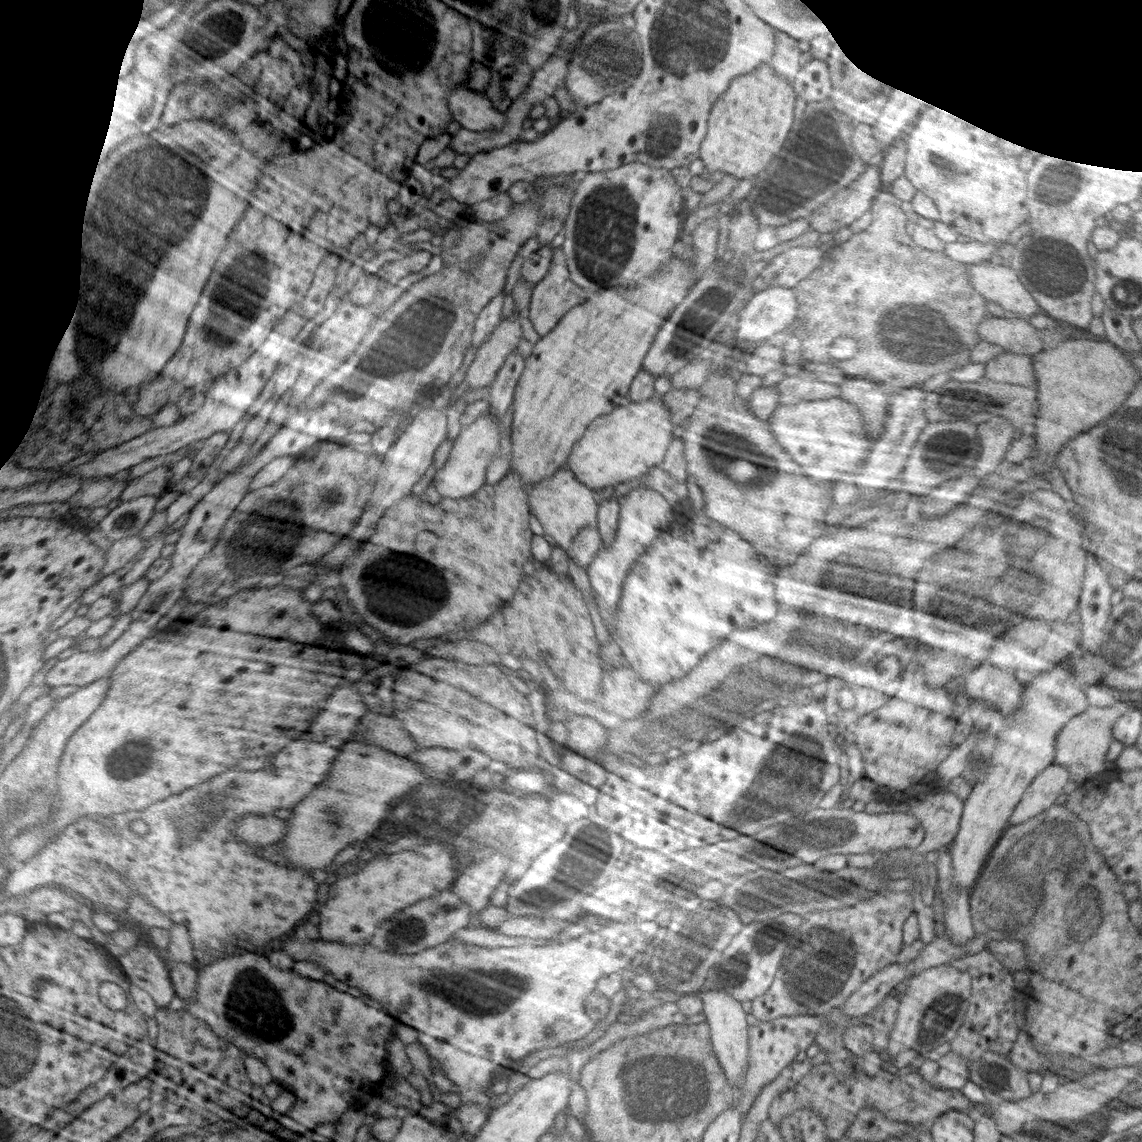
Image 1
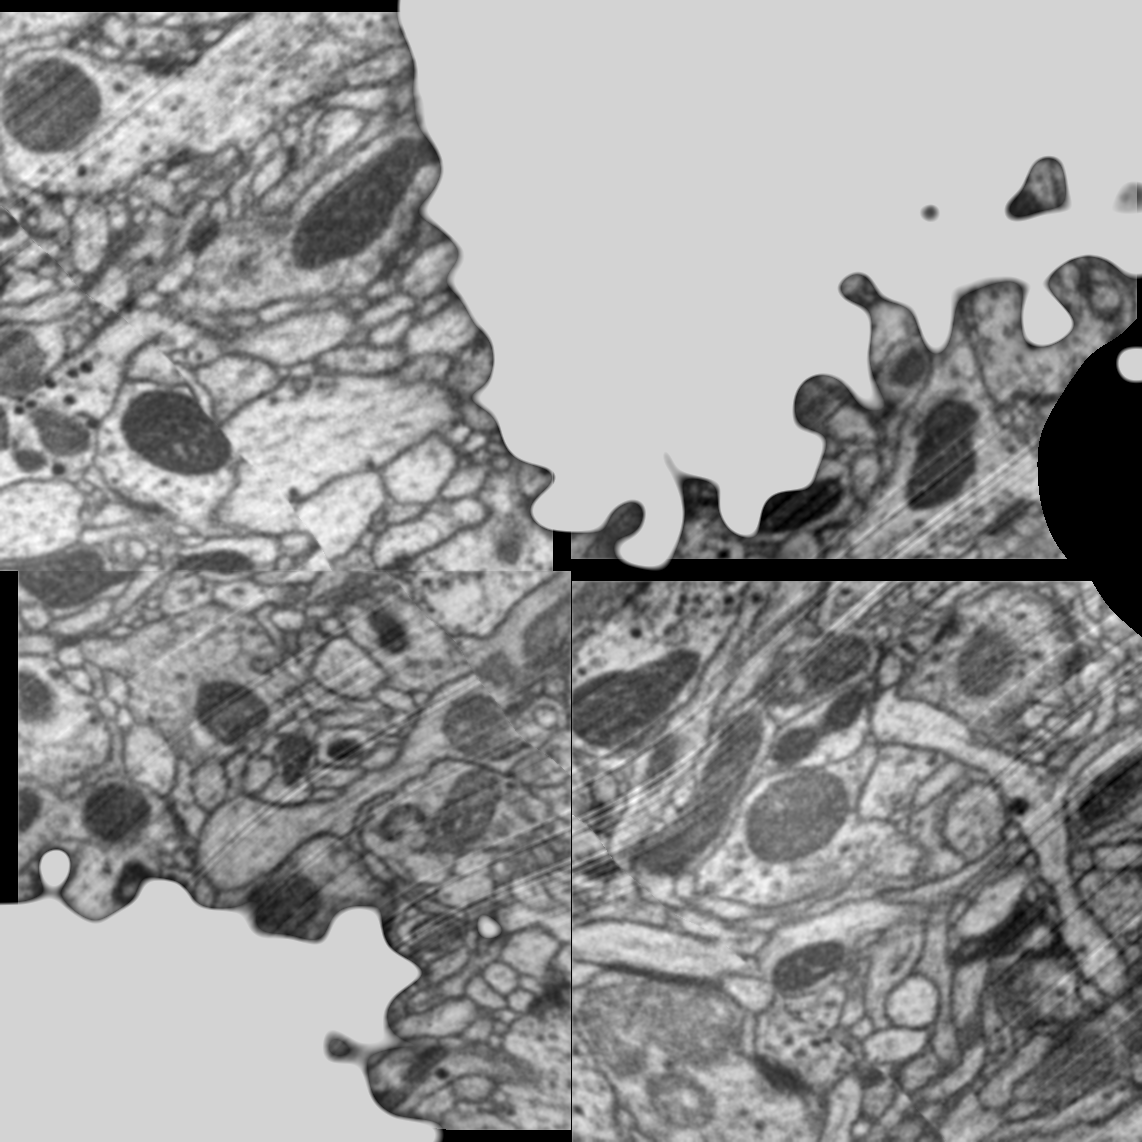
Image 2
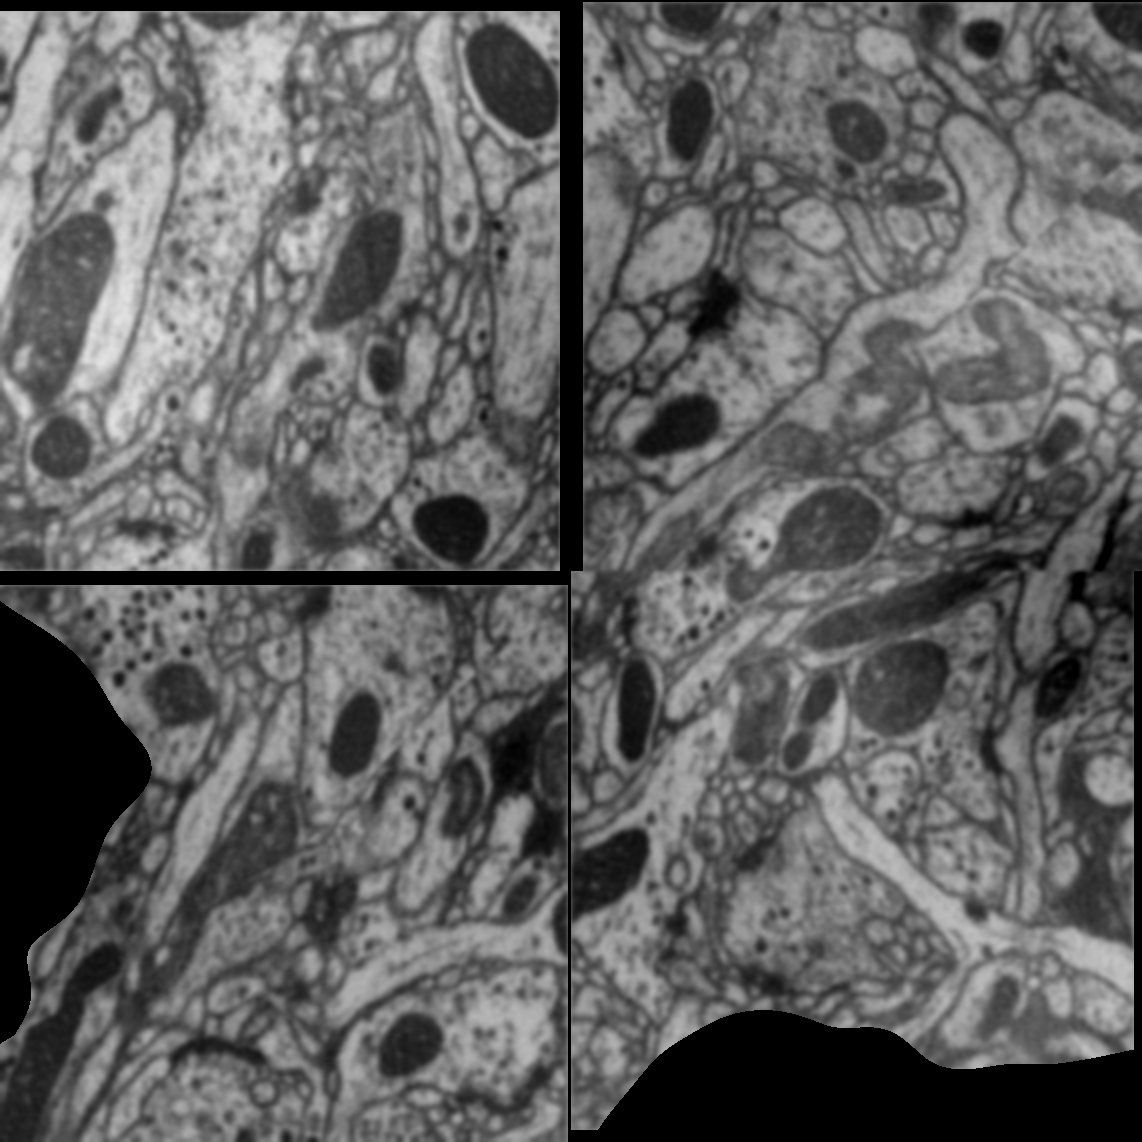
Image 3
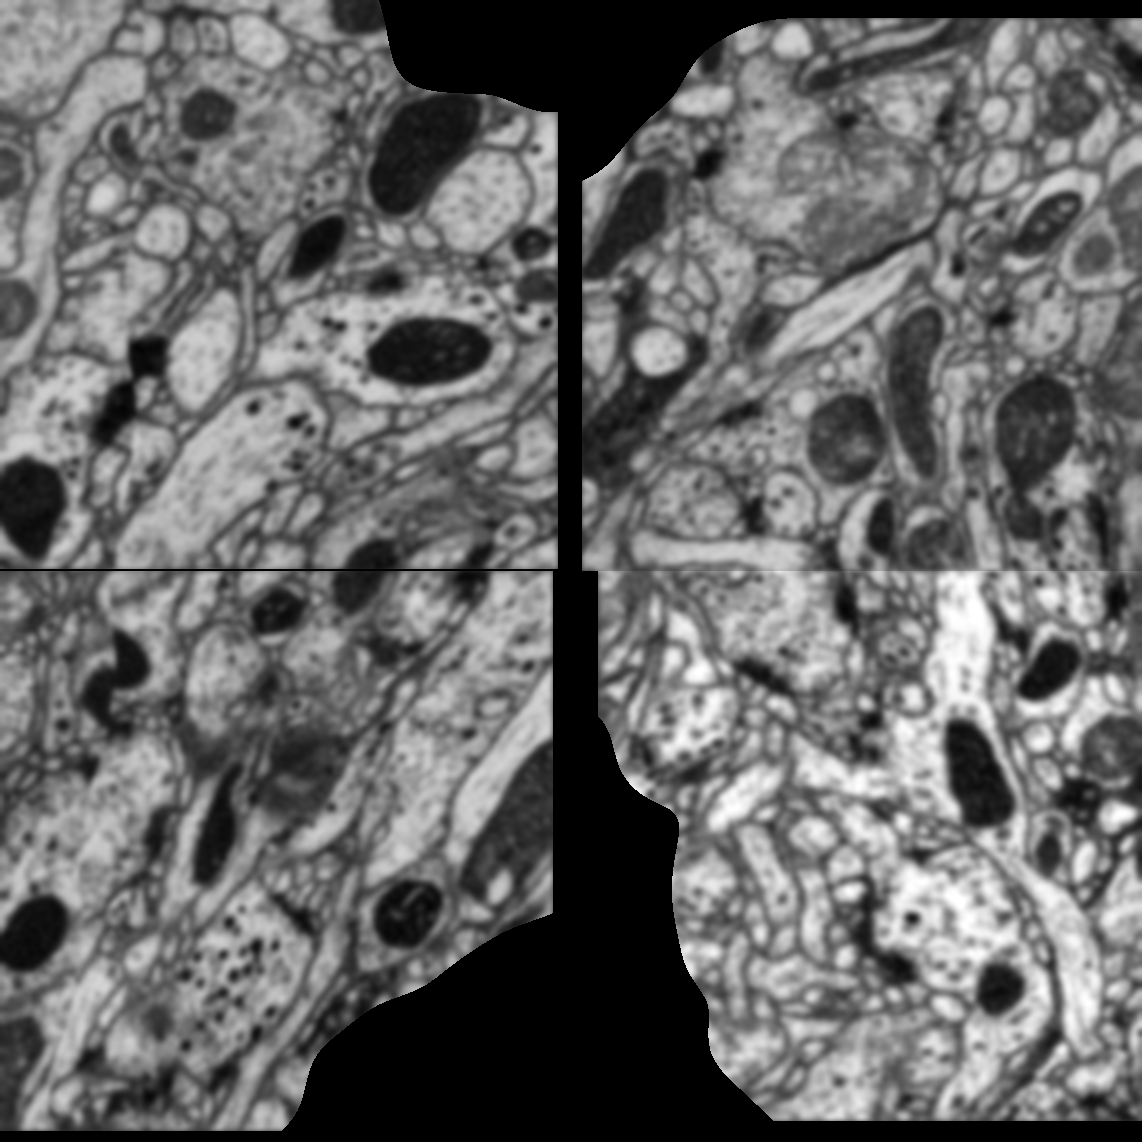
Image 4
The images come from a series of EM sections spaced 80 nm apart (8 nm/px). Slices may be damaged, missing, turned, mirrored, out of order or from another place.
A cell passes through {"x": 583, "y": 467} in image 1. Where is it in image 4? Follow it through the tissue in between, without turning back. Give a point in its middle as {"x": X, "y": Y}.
{"x": 201, "y": 352}

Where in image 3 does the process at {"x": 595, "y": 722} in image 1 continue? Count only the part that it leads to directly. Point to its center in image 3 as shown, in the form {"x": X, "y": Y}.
{"x": 583, "y": 578}

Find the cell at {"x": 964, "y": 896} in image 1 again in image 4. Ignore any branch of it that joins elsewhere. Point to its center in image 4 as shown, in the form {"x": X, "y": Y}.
{"x": 789, "y": 290}

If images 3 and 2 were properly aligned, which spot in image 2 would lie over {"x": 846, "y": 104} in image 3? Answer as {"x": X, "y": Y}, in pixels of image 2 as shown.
{"x": 203, "y": 709}

